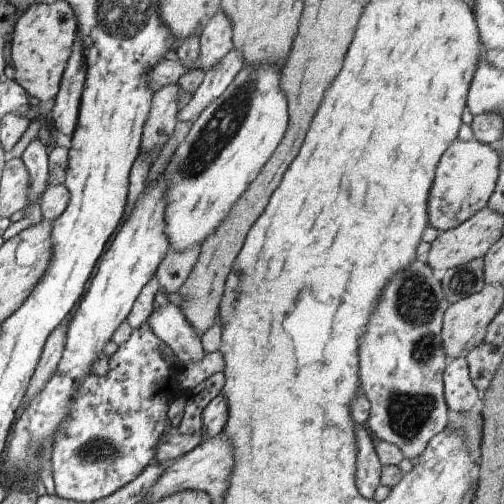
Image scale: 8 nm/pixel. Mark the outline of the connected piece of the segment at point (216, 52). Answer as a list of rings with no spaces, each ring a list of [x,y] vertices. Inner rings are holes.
[[[220,9],[200,34],[199,68],[208,72],[233,50],[232,22]]]

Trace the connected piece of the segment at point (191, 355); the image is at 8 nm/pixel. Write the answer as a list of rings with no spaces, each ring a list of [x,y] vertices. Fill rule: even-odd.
[[[169,303],[154,308],[148,324],[154,335],[172,348],[181,365],[200,362],[204,358],[201,340],[178,306]]]

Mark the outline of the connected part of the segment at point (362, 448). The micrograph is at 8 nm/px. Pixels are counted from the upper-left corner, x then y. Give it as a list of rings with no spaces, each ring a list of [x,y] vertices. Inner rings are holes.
[[[356,423],[356,486],[361,496],[366,500],[374,501],[374,494],[380,486],[382,464],[377,456],[377,451],[372,443],[372,438],[368,434],[366,426]]]

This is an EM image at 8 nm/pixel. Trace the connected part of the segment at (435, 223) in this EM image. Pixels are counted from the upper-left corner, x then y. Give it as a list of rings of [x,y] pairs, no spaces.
[[[457,138],[451,142],[439,160],[429,192],[427,200],[429,226],[439,232],[456,228],[488,205],[499,175],[500,161],[495,145],[474,138],[466,141]]]

